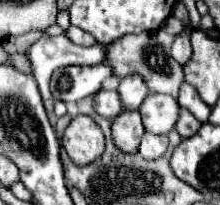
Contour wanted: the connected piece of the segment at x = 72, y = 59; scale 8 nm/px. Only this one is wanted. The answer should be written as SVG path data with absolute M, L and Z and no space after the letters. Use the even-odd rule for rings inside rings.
M41 35L39 41L33 43L29 49L29 59L35 69L35 79L39 83L44 106L48 113L53 113L53 97L50 91L51 73L57 67L67 67L67 65L99 65L105 63L107 59L107 45L93 45L93 47L83 47L71 43L67 35L51 37L51 35Z

